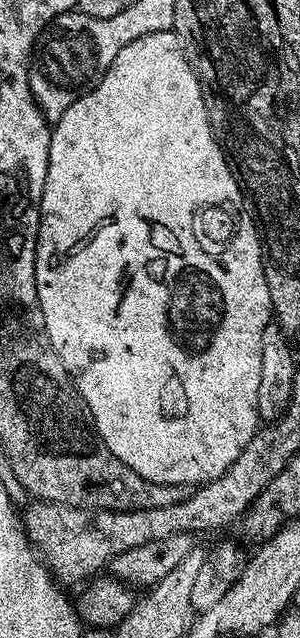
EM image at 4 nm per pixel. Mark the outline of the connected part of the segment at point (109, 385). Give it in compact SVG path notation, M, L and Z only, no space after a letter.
M173 30L148 33L124 45L106 74L53 124L46 184L38 206L38 244L34 252L37 310L42 312L48 337L60 361L70 370L104 445L108 445L128 469L136 469L140 477L153 483L201 485L218 479L220 473L244 453L244 445L252 441L260 426L256 405L256 393L260 393L260 349L264 329L272 321L272 308L256 220L226 164L225 153L214 140L198 78Z

